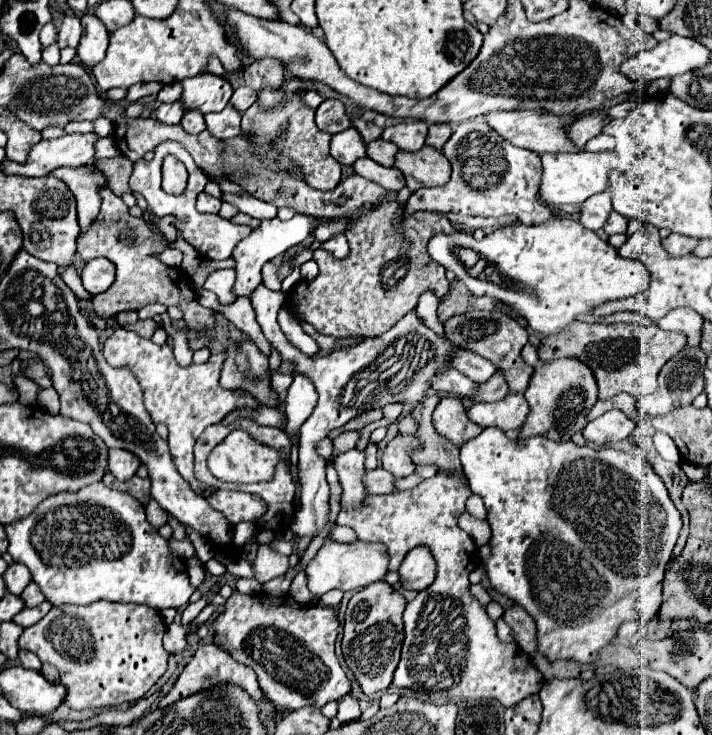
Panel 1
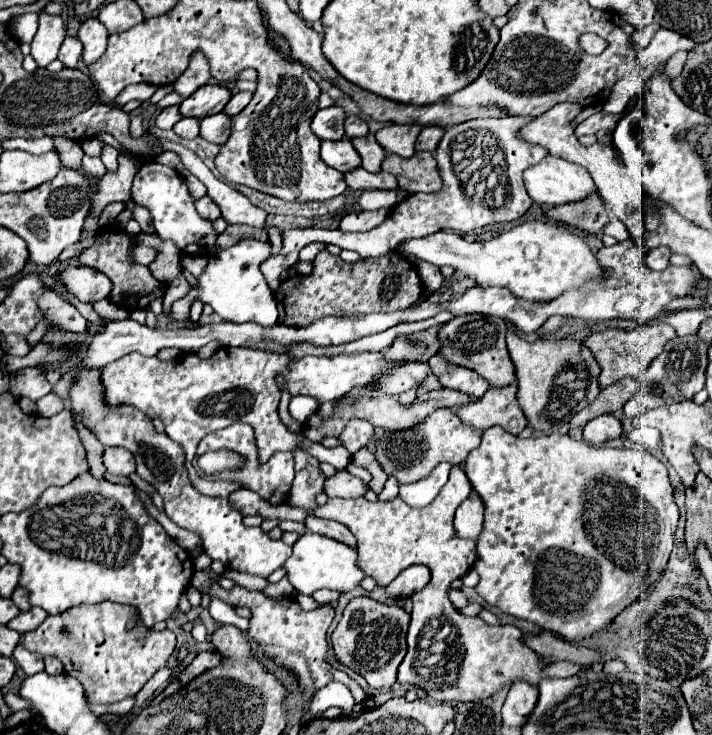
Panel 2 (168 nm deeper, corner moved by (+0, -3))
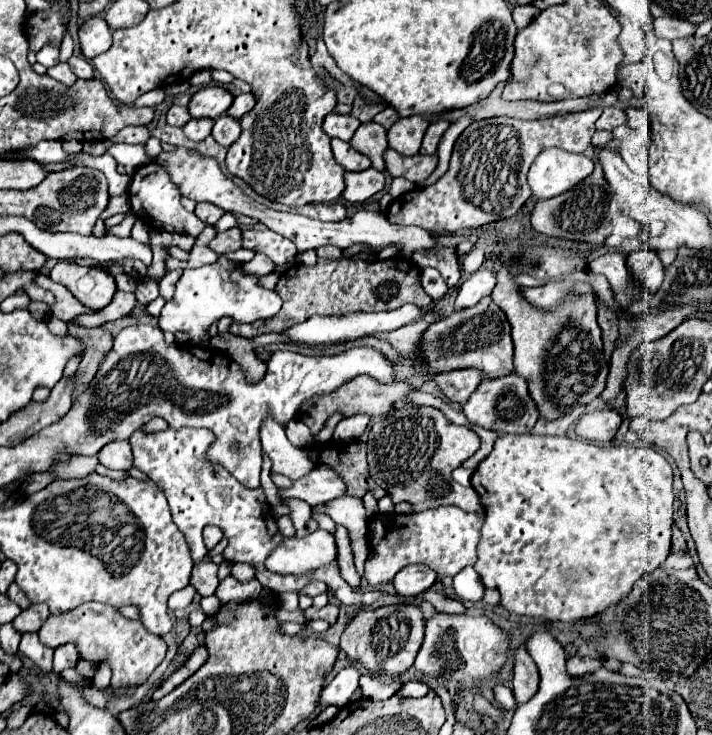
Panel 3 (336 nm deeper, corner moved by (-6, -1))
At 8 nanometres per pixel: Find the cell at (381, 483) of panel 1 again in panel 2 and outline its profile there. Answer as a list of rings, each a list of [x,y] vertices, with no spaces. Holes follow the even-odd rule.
[[[338,470],[336,474],[324,480],[322,490],[328,498],[360,498],[366,492],[366,486],[360,478],[352,476],[348,470]]]

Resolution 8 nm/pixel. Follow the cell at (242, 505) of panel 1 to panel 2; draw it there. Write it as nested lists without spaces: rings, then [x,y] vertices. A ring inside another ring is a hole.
[[[454,466],[440,494],[424,508],[410,508],[400,498],[394,498],[390,502],[368,502],[364,498],[332,498],[324,506],[306,510],[288,504],[272,506],[250,490],[232,492],[230,502],[244,516],[260,514],[262,518],[296,522],[304,522],[308,516],[316,516],[344,524],[358,540],[358,568],[366,576],[374,578],[376,586],[386,587],[404,568],[412,564],[428,566],[432,578],[426,588],[416,594],[414,614],[408,630],[408,654],[400,664],[398,680],[418,686],[436,702],[482,700],[498,692],[508,682],[528,680],[536,686],[542,676],[570,678],[578,674],[582,666],[574,662],[556,662],[542,668],[538,654],[524,644],[524,636],[516,626],[488,626],[478,616],[462,616],[450,604],[446,596],[450,582],[466,574],[476,560],[476,540],[458,538],[452,526],[458,504],[464,502],[470,492],[470,480],[460,470],[460,466]]]

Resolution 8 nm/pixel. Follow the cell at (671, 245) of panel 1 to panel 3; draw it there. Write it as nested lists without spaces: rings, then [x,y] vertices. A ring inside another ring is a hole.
[[[638,250],[632,252],[628,258],[628,266],[638,278],[638,282],[644,284],[644,288],[654,294],[664,278],[664,266],[654,250]]]

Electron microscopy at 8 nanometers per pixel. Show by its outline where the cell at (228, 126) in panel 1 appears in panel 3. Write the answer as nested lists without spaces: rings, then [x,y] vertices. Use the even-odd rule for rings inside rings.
[[[228,114],[220,116],[214,120],[214,128],[212,128],[212,136],[220,146],[230,146],[238,140],[240,136],[240,122],[236,118],[230,118]]]

